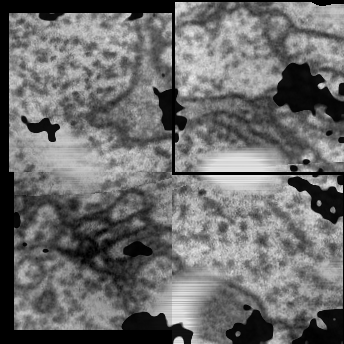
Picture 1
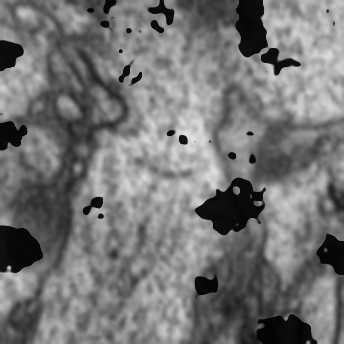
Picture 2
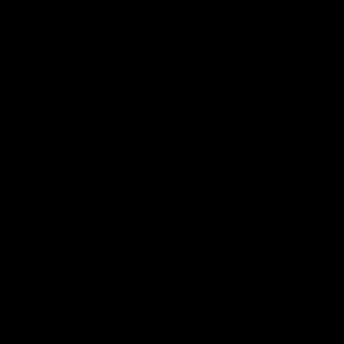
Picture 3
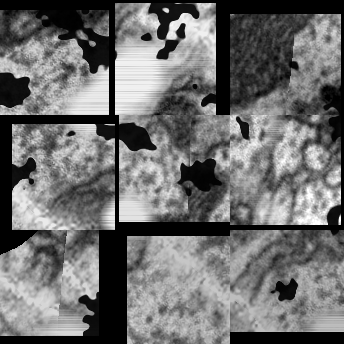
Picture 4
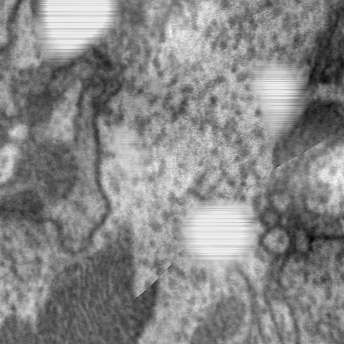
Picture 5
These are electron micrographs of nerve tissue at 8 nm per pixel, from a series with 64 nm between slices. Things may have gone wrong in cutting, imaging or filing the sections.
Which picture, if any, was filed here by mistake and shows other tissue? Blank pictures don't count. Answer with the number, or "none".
none

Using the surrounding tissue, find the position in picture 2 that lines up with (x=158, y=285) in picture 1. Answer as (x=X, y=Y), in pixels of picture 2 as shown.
(x=37, y=147)

